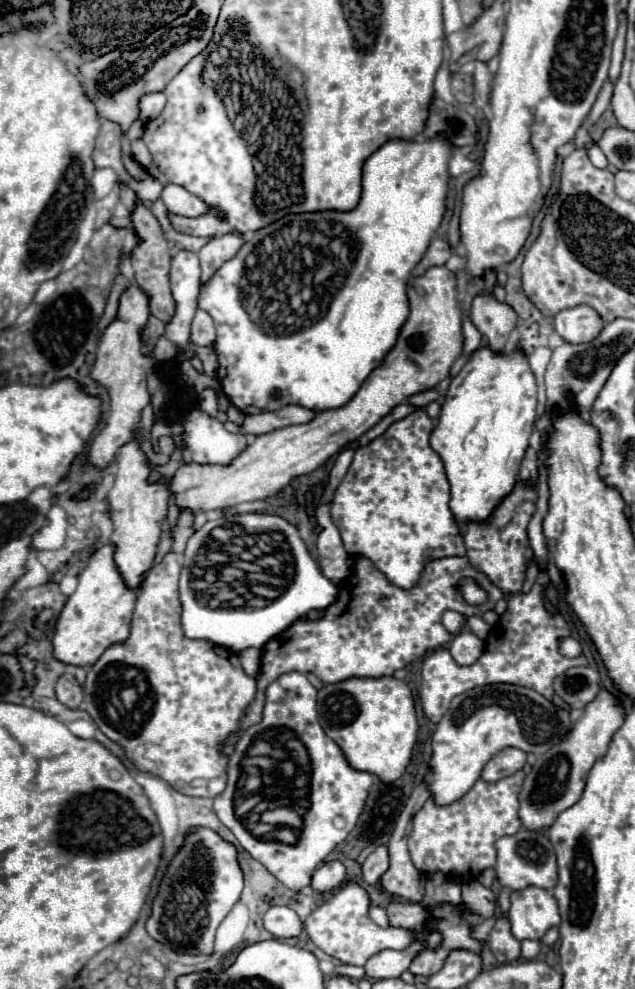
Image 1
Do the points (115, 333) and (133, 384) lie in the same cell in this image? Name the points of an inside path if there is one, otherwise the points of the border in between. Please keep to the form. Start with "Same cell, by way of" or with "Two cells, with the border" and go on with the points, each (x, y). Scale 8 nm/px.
Same cell, by way of (123, 359)

